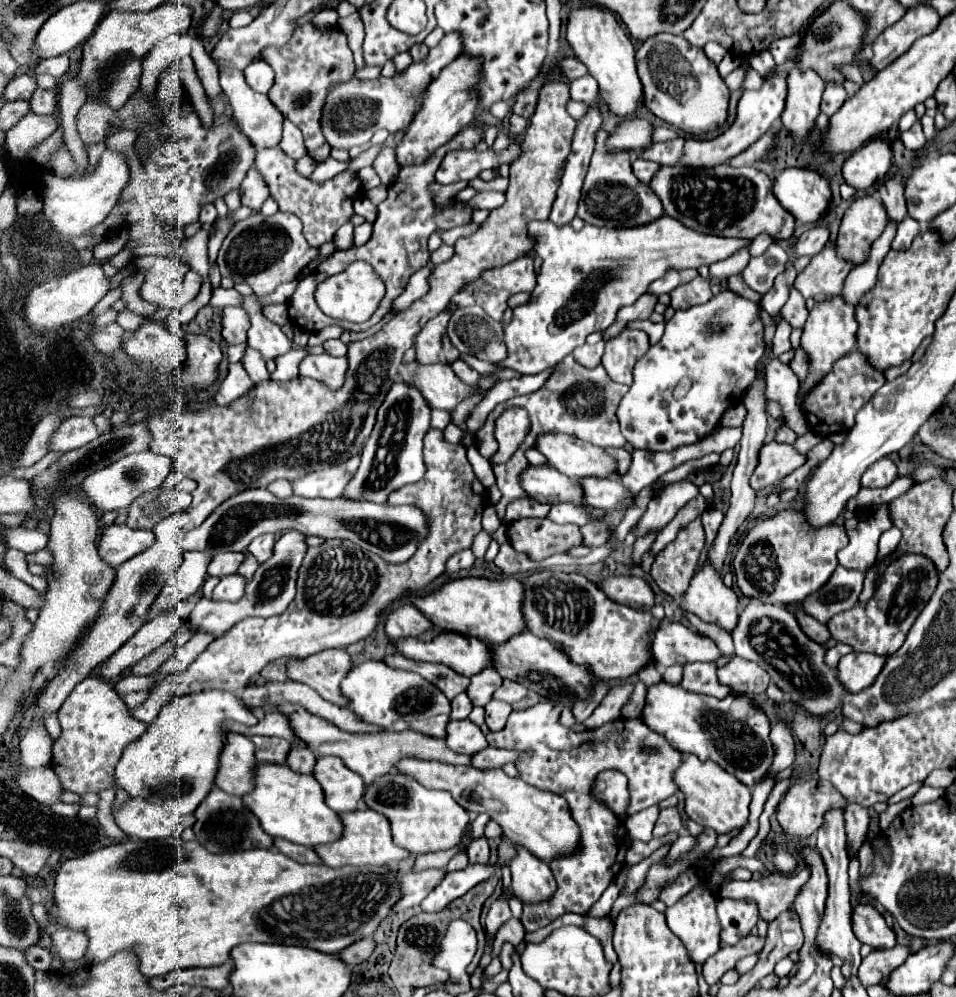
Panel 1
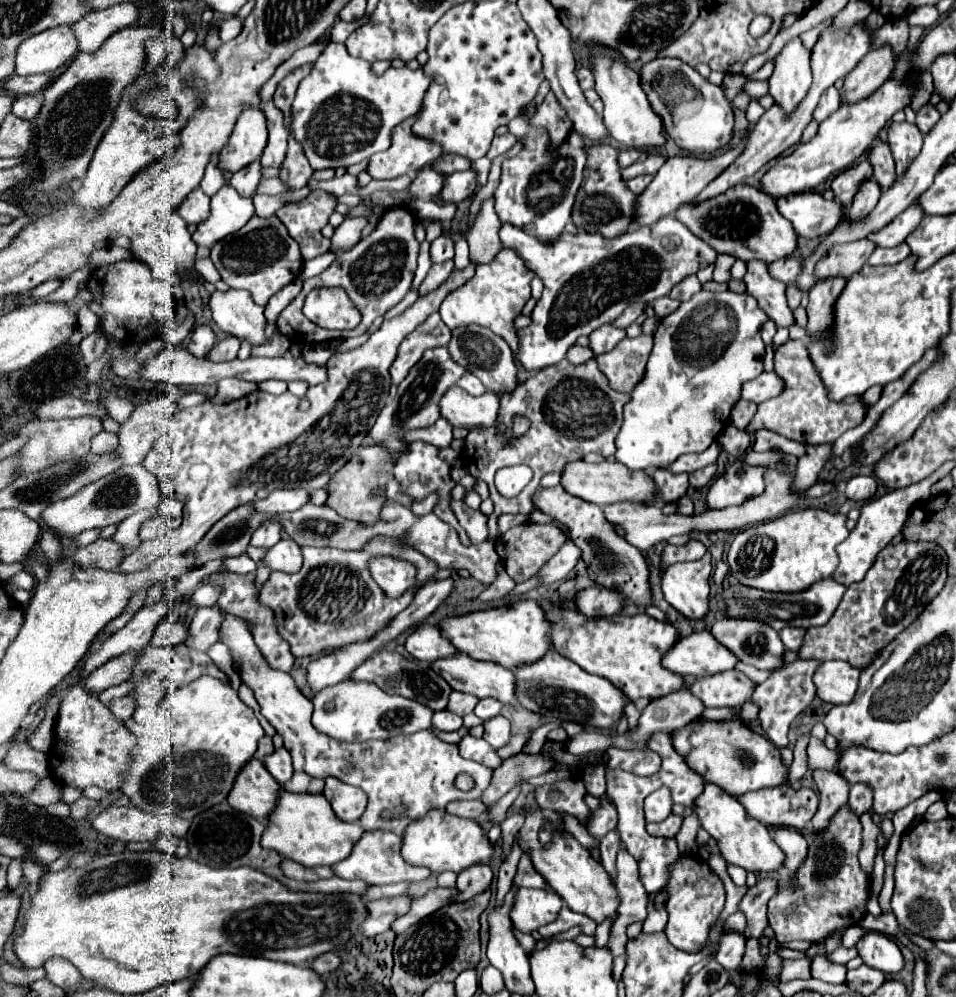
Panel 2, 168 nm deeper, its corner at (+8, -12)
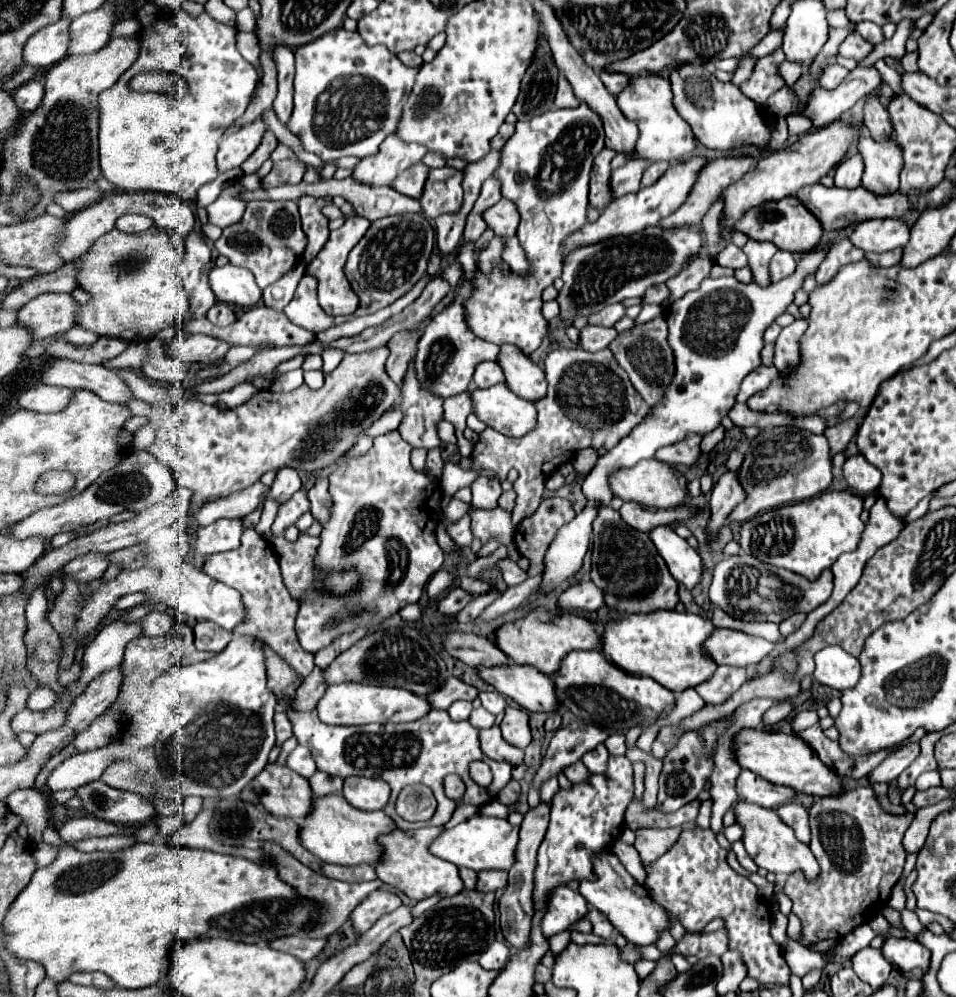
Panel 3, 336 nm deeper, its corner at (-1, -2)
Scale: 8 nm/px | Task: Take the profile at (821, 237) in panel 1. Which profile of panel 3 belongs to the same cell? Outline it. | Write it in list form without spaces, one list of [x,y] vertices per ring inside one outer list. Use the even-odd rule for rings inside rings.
[[[777,251],[771,259],[771,265],[769,265],[771,283],[777,283],[777,281],[785,279],[787,275],[793,275],[795,267],[797,267],[797,263],[789,251]]]

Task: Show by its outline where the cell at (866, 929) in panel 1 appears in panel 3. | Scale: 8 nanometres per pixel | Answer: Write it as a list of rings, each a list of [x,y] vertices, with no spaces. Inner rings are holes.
[[[887,937],[883,945],[885,959],[907,979],[921,979],[929,969],[929,949],[917,939]]]

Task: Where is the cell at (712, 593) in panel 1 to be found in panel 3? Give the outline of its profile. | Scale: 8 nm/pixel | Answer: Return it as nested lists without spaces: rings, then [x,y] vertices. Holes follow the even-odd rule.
[[[671,525],[655,527],[649,537],[655,543],[659,555],[665,559],[671,575],[687,589],[693,589],[699,583],[703,571],[703,559],[699,553],[685,539],[681,539]]]

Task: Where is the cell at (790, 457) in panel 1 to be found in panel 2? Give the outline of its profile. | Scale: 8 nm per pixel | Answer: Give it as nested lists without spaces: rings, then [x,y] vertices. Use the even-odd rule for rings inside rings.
[[[734,461],[724,475],[720,475],[708,491],[708,507],[724,509],[730,505],[742,505],[744,499],[760,495],[764,491],[766,467],[748,465],[744,461]]]

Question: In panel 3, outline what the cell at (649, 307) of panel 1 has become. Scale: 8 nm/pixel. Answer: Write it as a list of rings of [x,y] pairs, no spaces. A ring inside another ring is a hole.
[[[587,325],[579,331],[579,343],[585,351],[601,351],[605,349],[613,339],[617,337],[617,331],[613,327],[599,327],[599,325]]]

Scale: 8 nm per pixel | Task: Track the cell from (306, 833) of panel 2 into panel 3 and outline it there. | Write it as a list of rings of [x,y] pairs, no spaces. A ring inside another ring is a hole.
[[[341,793],[325,795],[315,799],[311,815],[307,815],[305,825],[301,827],[301,843],[311,851],[319,861],[333,865],[377,865],[383,859],[383,847],[379,837],[395,831],[397,825],[383,811],[361,811],[355,809]]]

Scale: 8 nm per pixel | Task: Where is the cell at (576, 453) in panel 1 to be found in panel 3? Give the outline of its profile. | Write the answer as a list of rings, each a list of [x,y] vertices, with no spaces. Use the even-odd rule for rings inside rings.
[[[647,459],[637,463],[631,469],[619,469],[609,477],[613,495],[621,497],[623,501],[635,501],[645,507],[657,507],[657,509],[673,509],[677,505],[685,505],[689,491],[687,491],[687,479],[681,471],[675,467],[657,461],[657,459]]]

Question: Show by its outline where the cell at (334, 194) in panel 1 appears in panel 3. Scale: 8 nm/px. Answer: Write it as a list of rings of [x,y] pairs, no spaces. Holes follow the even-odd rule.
[[[301,197],[299,203],[299,213],[301,213],[301,223],[303,231],[307,237],[307,247],[301,255],[305,263],[315,259],[315,255],[323,249],[323,245],[329,239],[329,219],[321,213],[321,207],[325,207],[331,199],[315,199],[315,197]]]

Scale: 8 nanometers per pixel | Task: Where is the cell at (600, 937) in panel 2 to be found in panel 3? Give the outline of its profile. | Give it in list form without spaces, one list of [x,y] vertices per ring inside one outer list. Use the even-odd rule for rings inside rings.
[[[572,930],[570,934],[571,934],[571,941],[578,945],[583,945],[586,943],[601,944],[605,942],[603,938],[597,937],[593,933],[583,934],[576,930]]]

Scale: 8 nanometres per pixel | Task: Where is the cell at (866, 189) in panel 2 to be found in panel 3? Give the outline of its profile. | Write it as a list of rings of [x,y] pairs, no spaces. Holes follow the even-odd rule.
[[[861,135],[857,151],[863,157],[863,187],[877,195],[889,195],[899,189],[901,175],[901,147],[891,135],[887,141],[873,141],[871,135]]]

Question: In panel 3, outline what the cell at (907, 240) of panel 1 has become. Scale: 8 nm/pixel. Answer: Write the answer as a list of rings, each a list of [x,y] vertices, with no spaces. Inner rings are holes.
[[[893,249],[885,253],[865,253],[865,259],[875,267],[893,267],[901,261],[901,249]]]

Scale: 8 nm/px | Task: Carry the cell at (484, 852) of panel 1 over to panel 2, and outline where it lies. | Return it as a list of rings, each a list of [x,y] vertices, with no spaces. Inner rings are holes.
[[[470,865],[468,869],[462,869],[458,873],[458,889],[460,889],[460,901],[466,901],[482,891],[486,891],[492,883],[492,869],[488,865]]]

